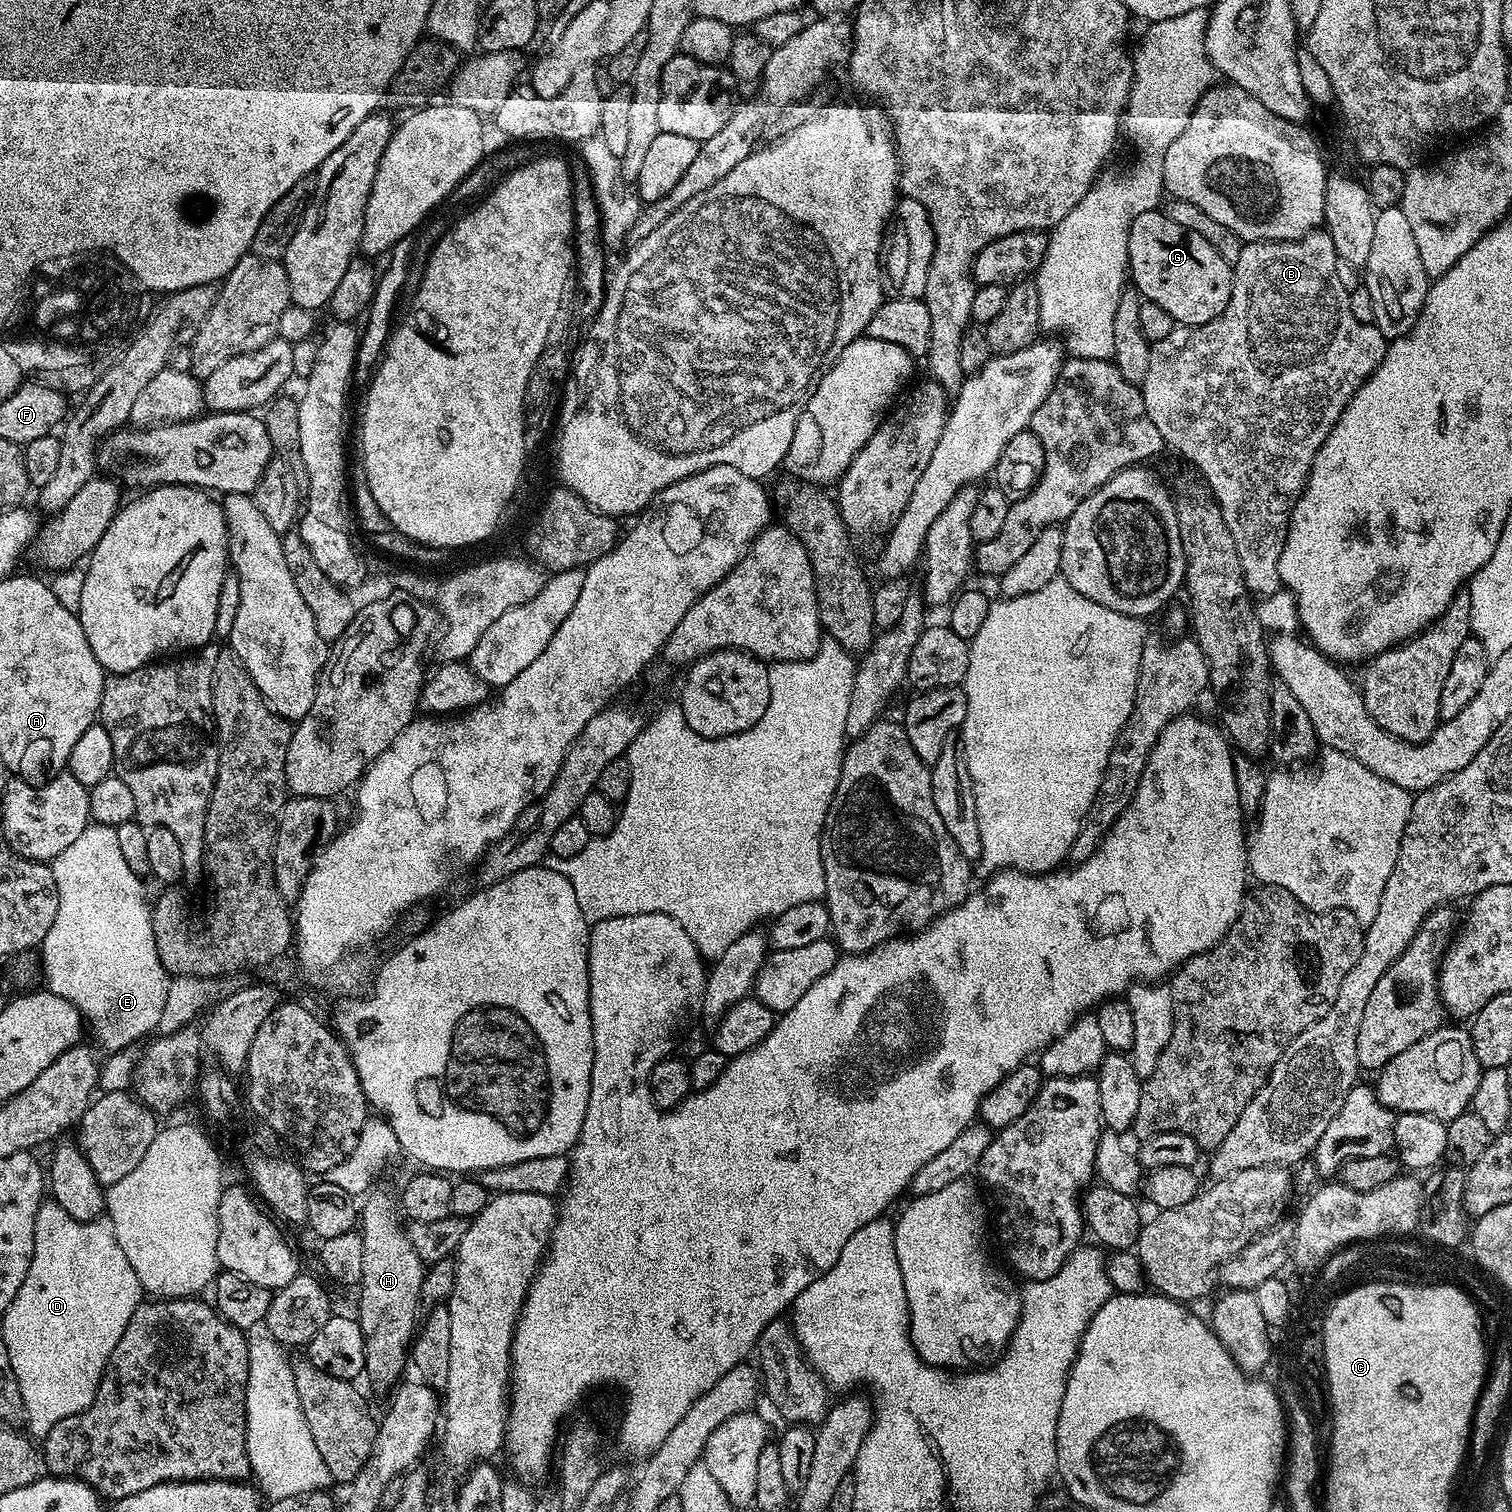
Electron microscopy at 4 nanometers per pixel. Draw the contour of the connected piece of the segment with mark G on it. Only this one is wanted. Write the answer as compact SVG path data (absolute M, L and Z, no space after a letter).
M1162 210L1138 214L1138 218L1134 218L1134 222L1130 226L1130 234L1128 235L1128 270L1131 283L1132 280L1136 283L1133 284L1135 291L1139 292L1144 300L1149 300L1158 306L1162 306L1162 310L1166 310L1166 314L1170 314L1177 325L1205 324L1214 318L1218 318L1222 314L1222 310L1226 310L1232 293L1232 269L1233 265L1228 264L1226 258L1222 258L1222 254L1218 254L1218 250L1214 250L1214 246L1210 246L1210 242L1206 242L1206 238L1202 238L1202 234L1194 234L1194 230L1186 230L1186 226L1178 226L1178 222L1170 222L1170 218L1166 218L1166 214Z

